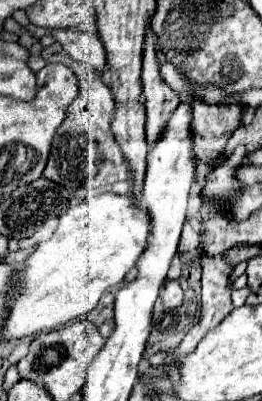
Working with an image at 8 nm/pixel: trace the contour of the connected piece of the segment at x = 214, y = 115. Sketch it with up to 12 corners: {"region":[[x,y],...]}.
{"region":[[194,96],[194,160],[214,162],[238,128],[238,108]]}

